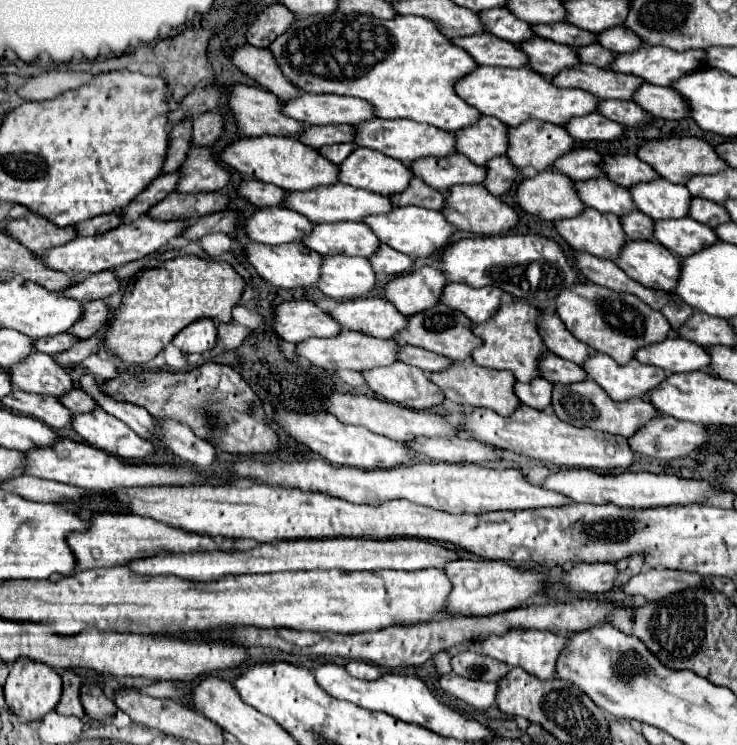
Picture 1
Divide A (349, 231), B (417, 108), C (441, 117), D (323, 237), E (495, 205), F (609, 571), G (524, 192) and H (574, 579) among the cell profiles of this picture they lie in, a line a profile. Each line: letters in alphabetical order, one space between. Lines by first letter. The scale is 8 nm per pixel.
A D
B C
E
F H
G

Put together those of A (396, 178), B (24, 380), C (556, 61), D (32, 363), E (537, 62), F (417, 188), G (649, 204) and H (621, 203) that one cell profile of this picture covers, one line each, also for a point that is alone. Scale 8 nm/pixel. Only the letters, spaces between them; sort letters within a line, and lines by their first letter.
A
B D
C E
F
G
H

